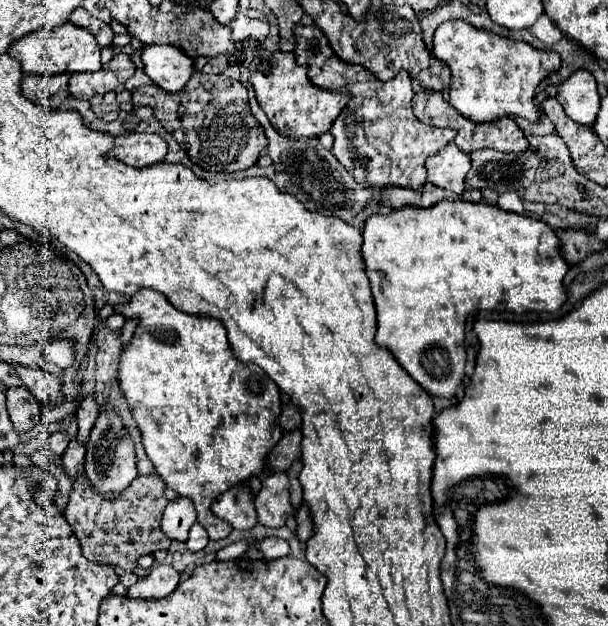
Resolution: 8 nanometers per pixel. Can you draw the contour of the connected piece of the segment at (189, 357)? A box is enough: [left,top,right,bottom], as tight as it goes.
[118,288,282,540]

